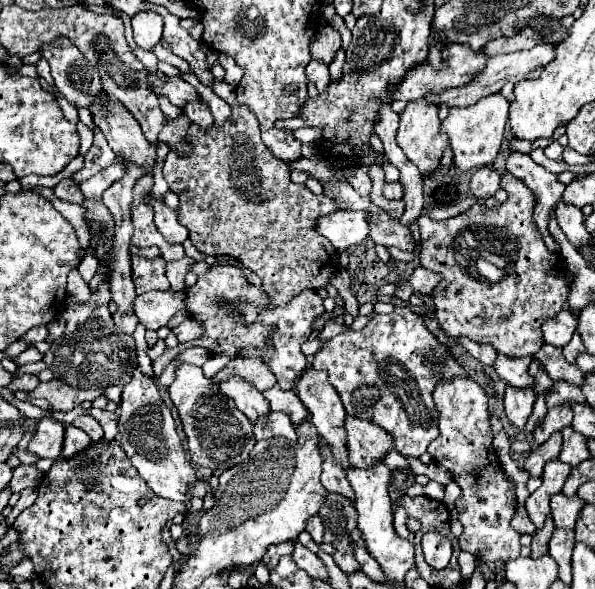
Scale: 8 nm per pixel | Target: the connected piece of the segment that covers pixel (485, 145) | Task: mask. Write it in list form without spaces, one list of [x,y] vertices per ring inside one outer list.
[[[491,94],[467,108],[451,108],[449,116],[441,122],[441,132],[447,134],[449,144],[453,148],[453,164],[461,172],[493,164],[503,142],[507,116],[509,116],[509,102],[501,94]]]

